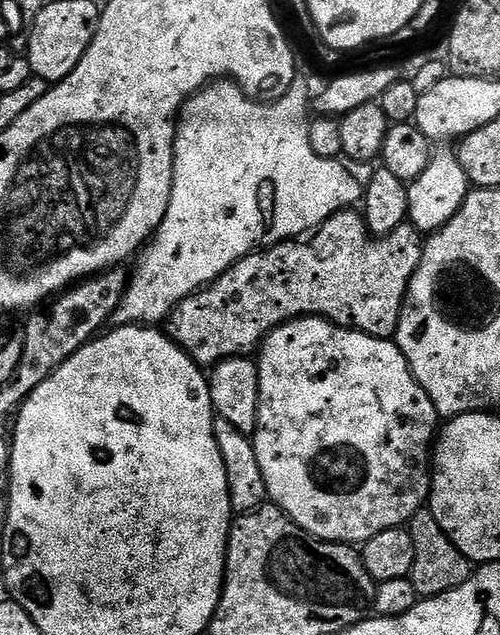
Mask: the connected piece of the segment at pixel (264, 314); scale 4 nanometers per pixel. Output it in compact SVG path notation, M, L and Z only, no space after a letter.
M358 209L338 210L328 222L324 222L318 230L314 231L313 237L310 240L281 242L278 246L270 247L266 252L247 254L240 262L233 264L233 268L229 268L225 271L216 282L212 282L210 286L204 286L202 290L197 291L195 294L190 294L184 302L177 304L177 308L171 314L170 318L167 319L165 323L165 333L167 337L172 338L198 366L204 368L214 367L215 363L223 362L227 358L242 358L244 356L254 355L259 347L263 345L263 339L266 338L271 331L276 330L276 328L283 325L284 322L291 321L292 318L325 318L328 322L335 323L336 326L345 326L348 330L359 330L362 334L368 334L374 338L394 339L397 328L399 327L399 317L403 311L403 302L407 299L407 289L411 283L411 278L417 272L417 268L421 264L424 245L424 235L419 233L415 227L410 224L404 224L401 228L389 232L385 238L376 238L374 234L368 232L362 213L360 213Z

